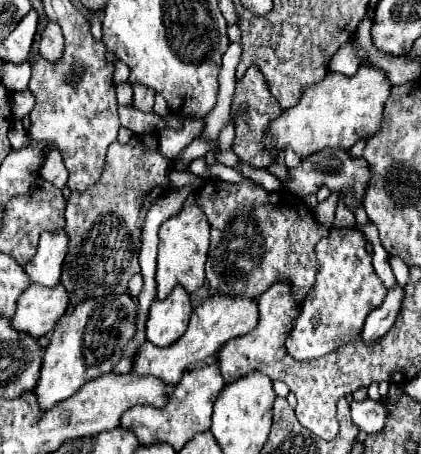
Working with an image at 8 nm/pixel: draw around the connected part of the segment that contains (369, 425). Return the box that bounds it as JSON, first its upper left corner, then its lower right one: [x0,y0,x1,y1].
[352,400,388,434]

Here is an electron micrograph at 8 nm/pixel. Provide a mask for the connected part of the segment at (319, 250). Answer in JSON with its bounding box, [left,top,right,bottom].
[286,228,388,360]

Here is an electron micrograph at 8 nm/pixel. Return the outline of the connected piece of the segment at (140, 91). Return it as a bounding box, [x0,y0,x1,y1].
[132,84,156,112]

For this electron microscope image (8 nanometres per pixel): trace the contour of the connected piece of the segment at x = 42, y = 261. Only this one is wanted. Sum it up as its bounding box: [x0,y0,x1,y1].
[24,230,68,288]

